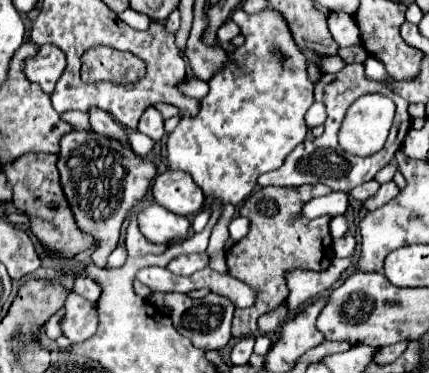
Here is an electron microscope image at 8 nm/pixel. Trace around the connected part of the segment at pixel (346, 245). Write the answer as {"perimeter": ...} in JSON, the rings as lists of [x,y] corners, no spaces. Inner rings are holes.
{"perimeter":[[[346,234],[346,236],[342,236],[342,238],[338,238],[334,242],[334,254],[336,254],[336,258],[352,256],[354,254],[354,248],[356,248],[356,240],[350,234]]]}

